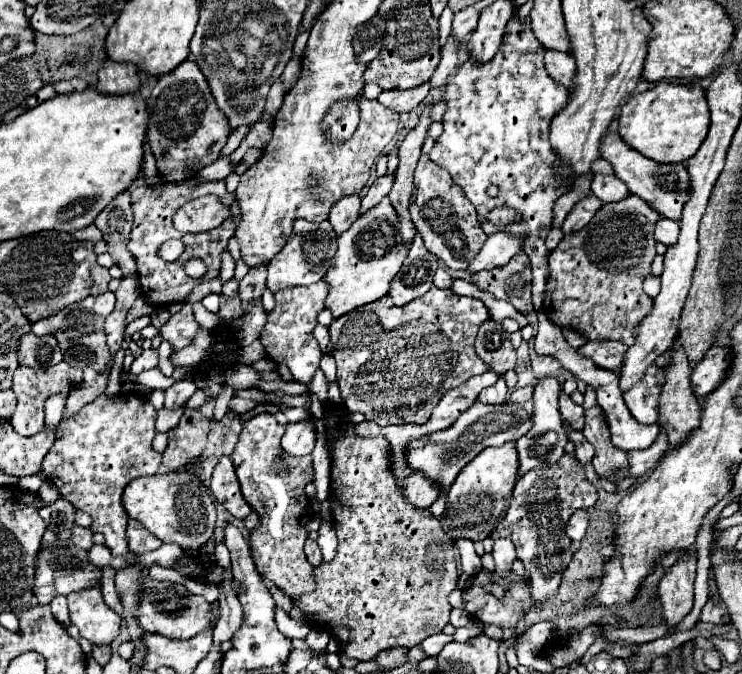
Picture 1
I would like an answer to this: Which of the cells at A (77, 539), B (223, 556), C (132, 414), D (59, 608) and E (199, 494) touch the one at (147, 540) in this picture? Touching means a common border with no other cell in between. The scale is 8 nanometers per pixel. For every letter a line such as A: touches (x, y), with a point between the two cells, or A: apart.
A: apart
B: apart
C: touches (127, 539)
D: apart
E: touches (147, 529)

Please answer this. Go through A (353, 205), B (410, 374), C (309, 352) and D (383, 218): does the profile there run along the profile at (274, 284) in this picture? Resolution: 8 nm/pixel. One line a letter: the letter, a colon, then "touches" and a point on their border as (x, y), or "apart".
A: touches (332, 227)
B: apart
C: touches (300, 285)
D: touches (333, 256)

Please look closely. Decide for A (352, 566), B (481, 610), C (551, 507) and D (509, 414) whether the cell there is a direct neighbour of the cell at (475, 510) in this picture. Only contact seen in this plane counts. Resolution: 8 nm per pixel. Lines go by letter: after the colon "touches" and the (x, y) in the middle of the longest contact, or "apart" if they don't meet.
A: touches (445, 532)
B: apart
C: touches (507, 507)
D: touches (475, 457)

